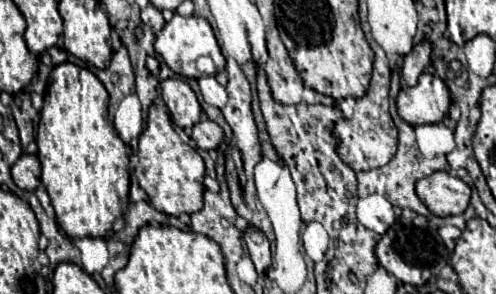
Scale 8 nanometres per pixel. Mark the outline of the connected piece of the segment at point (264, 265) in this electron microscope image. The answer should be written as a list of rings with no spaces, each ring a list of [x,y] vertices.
[[[246,235],[246,245],[248,245],[248,255],[256,265],[258,273],[266,273],[270,267],[270,241],[264,237],[262,243],[254,243],[250,235]]]

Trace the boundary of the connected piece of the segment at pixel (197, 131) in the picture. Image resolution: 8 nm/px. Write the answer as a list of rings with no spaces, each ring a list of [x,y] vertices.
[[[202,117],[200,123],[196,123],[192,129],[192,141],[200,149],[210,151],[210,149],[216,149],[224,141],[224,131],[218,123],[210,121],[208,117]]]

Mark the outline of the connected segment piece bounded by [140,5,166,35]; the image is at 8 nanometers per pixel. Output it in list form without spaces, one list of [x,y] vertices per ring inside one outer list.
[[[148,5],[146,9],[142,9],[142,13],[140,13],[140,17],[142,17],[142,23],[144,25],[148,25],[156,35],[160,33],[160,29],[164,27],[164,17],[162,17],[162,13],[154,7],[154,5]]]

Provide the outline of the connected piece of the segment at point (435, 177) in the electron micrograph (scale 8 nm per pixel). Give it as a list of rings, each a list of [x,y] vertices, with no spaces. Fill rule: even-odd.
[[[446,171],[432,173],[416,183],[416,195],[432,215],[460,215],[470,203],[470,187]]]

